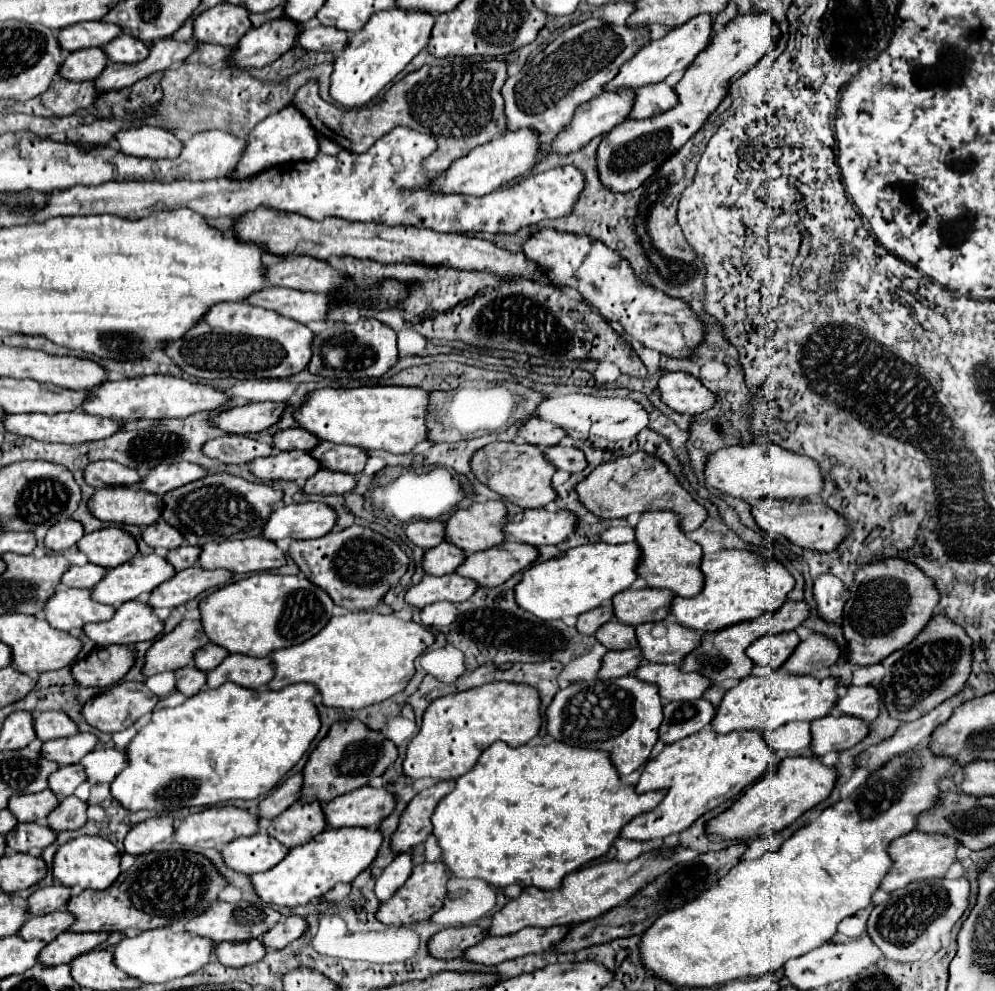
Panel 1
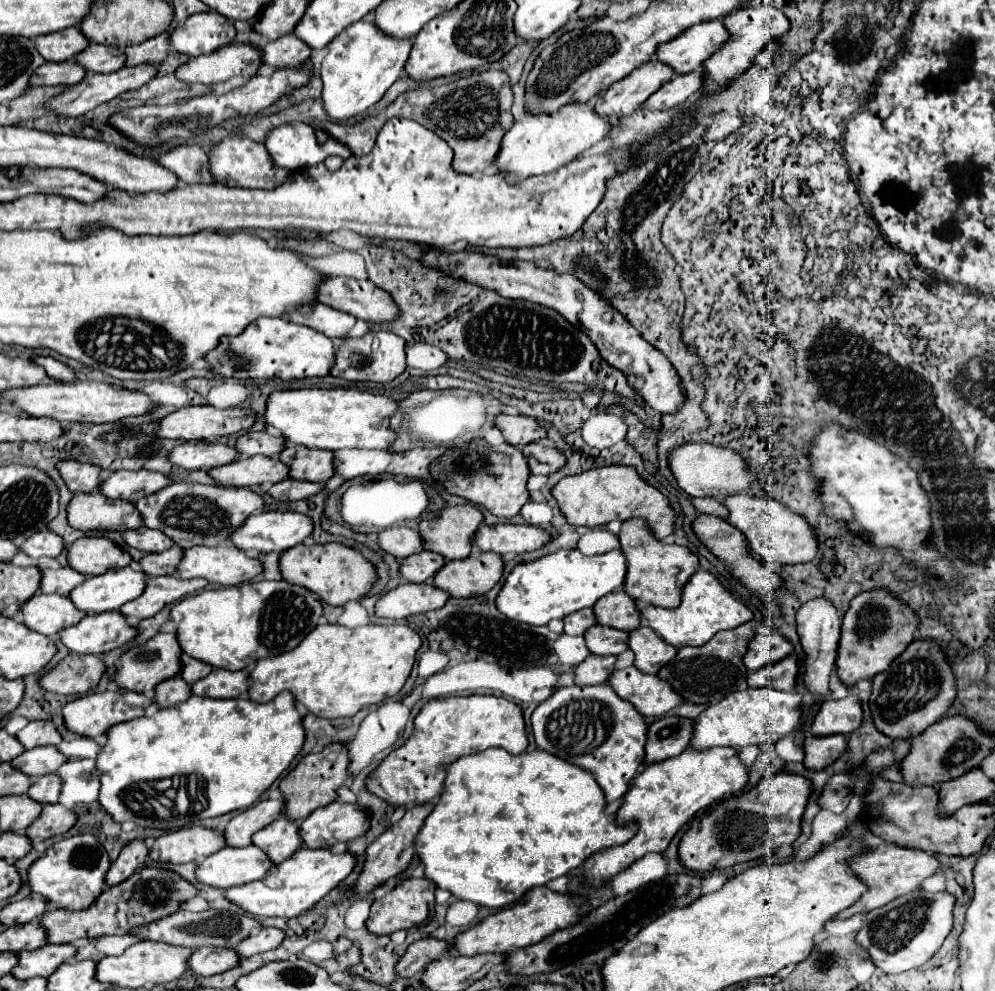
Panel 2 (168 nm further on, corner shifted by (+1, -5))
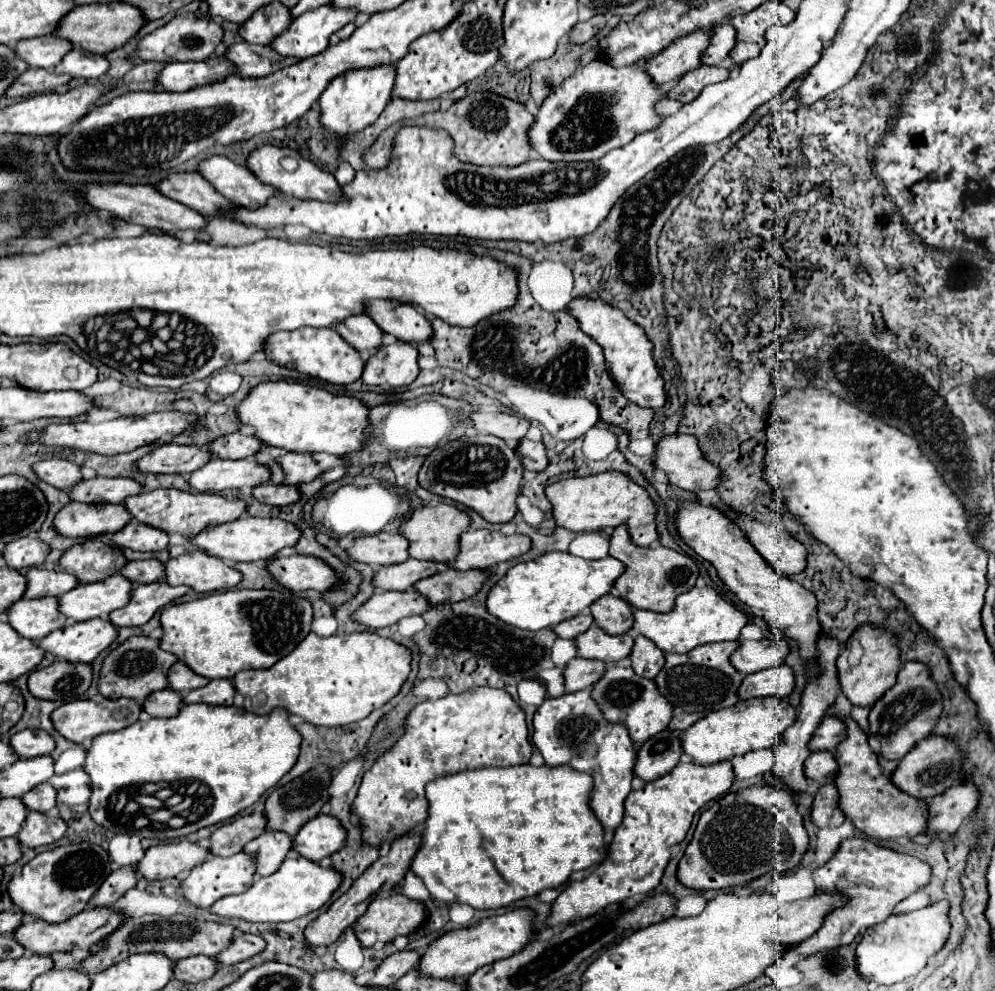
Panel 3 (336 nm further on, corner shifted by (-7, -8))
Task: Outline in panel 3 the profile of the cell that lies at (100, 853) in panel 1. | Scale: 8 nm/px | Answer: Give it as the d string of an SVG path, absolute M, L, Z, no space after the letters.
M78 843L54 847L36 855L30 863L22 867L22 873L8 883L8 893L22 913L40 917L50 923L62 923L86 909L92 895L110 873L110 855L100 845Z

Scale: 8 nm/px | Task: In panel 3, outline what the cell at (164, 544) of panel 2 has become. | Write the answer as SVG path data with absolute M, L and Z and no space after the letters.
M136 521L128 523L122 531L114 533L112 539L118 547L128 547L134 551L160 551L168 547L166 533L148 525L140 525Z

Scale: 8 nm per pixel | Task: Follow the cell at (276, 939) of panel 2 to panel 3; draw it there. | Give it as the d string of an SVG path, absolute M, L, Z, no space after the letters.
M238 933L232 941L230 947L224 949L224 953L220 953L216 959L224 965L236 965L240 961L246 961L250 957L254 957L256 953L260 953L266 947L266 941L260 935L252 935L252 933Z

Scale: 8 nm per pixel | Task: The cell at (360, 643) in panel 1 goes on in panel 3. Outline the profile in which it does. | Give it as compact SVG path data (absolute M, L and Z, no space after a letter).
M370 631L364 633L342 633L320 637L310 633L288 657L282 657L276 665L268 669L252 669L236 675L236 689L244 695L244 709L268 715L274 707L284 707L286 711L300 715L304 721L312 725L326 725L326 727L340 727L354 721L364 719L370 711L382 707L392 697L398 695L402 683L410 675L412 651L390 637L382 637Z

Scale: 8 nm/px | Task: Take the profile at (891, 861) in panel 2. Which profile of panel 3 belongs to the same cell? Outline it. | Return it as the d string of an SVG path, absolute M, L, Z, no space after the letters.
M862 837L846 839L840 845L840 849L832 855L832 859L822 869L814 871L814 881L820 891L846 893L850 897L850 903L832 911L824 919L822 927L808 941L802 941L792 951L800 951L804 955L814 955L822 949L836 949L836 947L852 943L856 939L856 935L860 935L868 927L884 921L888 915L892 915L894 907L902 899L910 897L920 887L928 885L930 875L932 875L932 867L926 861L920 861L912 855L892 851L888 847L876 845L874 841L862 839Z

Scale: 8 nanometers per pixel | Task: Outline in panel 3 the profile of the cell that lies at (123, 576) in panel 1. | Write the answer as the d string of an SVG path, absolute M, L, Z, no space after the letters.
M114 573L104 581L82 583L64 593L60 597L60 611L74 621L108 617L114 609L128 605L132 589L132 581L128 581L122 573Z

